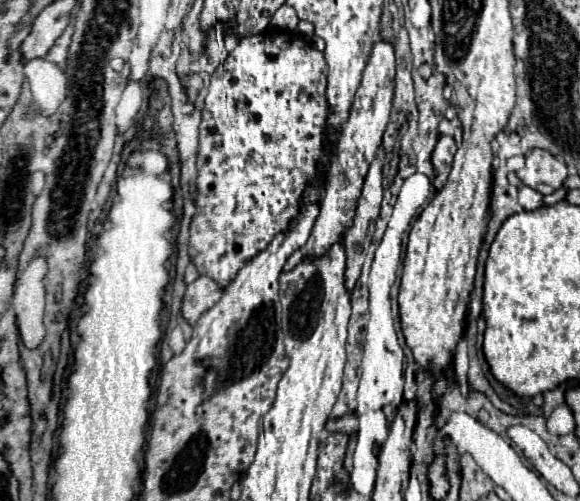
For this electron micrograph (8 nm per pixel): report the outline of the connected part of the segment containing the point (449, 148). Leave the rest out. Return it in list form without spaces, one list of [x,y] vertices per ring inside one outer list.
[[[440,136],[434,154],[432,154],[432,164],[438,172],[438,176],[448,176],[450,166],[452,166],[452,158],[456,154],[456,142],[452,136]]]

